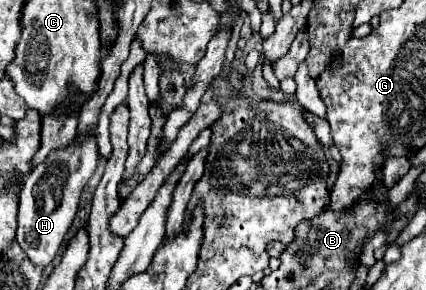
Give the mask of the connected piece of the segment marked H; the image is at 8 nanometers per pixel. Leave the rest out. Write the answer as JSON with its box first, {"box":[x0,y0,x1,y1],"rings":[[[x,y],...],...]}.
{"box":[16,130,98,266],"rings":[[[92,130],[92,134],[86,134],[82,140],[74,138],[68,148],[48,154],[48,158],[40,162],[24,180],[24,188],[20,192],[16,242],[26,252],[32,264],[48,266],[58,254],[58,248],[62,246],[66,232],[78,212],[82,188],[94,174],[98,158],[98,142]]]}

